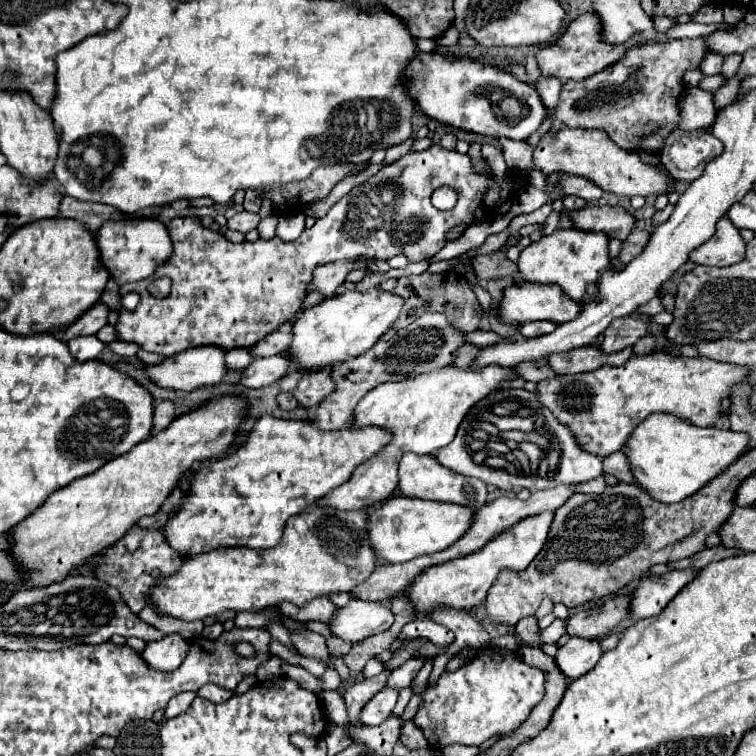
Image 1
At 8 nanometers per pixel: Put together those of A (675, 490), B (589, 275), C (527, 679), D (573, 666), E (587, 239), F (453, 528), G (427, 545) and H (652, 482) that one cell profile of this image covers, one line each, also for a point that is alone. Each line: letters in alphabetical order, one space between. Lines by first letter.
A H
B E
C
D
F G

